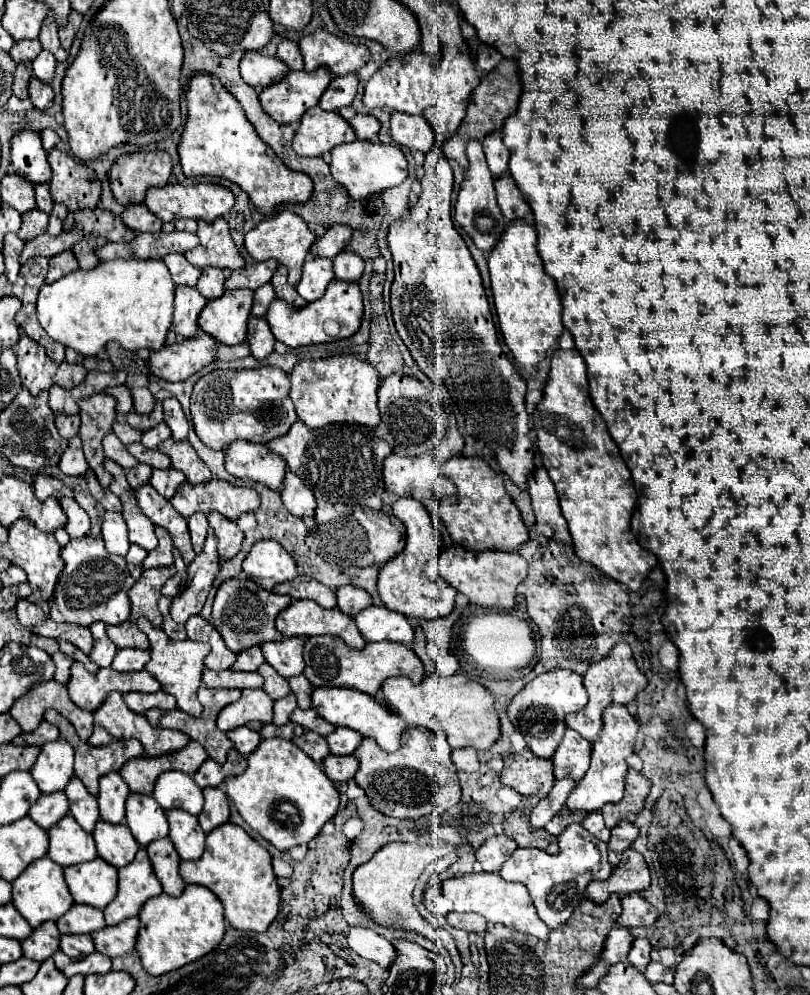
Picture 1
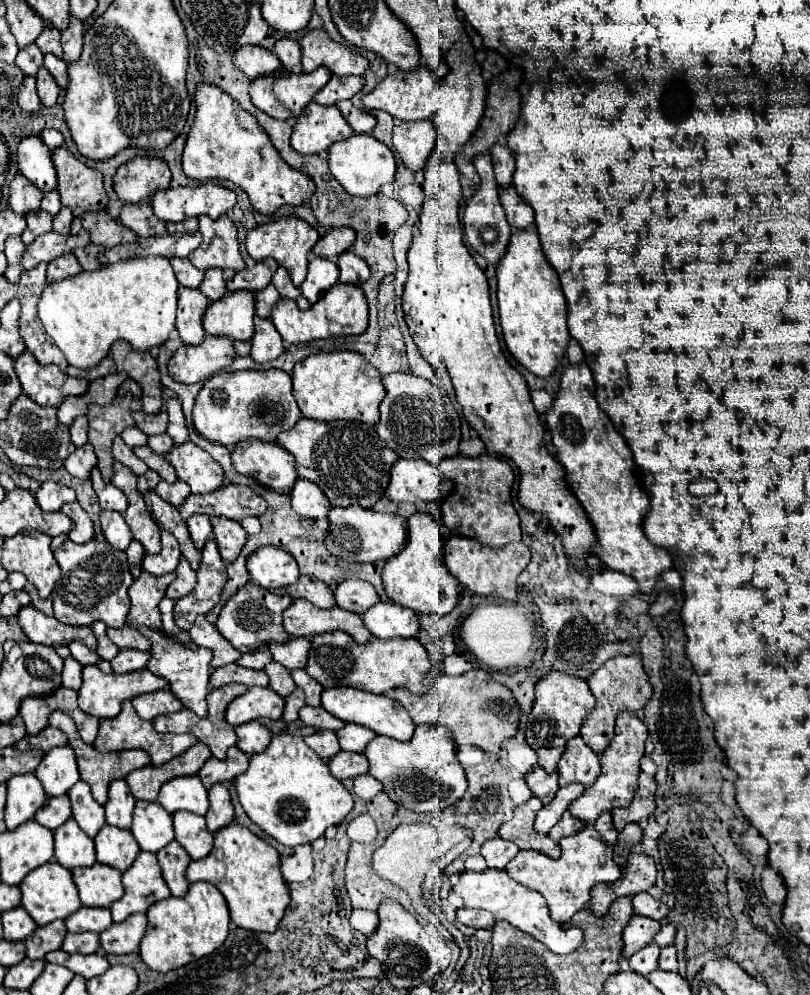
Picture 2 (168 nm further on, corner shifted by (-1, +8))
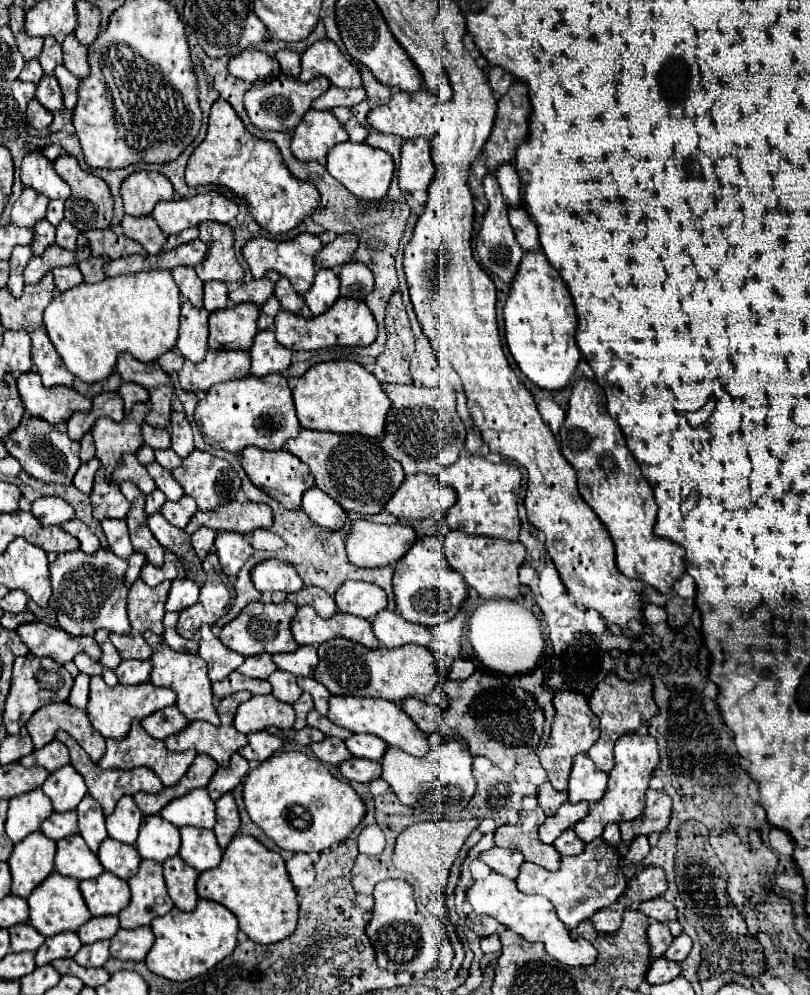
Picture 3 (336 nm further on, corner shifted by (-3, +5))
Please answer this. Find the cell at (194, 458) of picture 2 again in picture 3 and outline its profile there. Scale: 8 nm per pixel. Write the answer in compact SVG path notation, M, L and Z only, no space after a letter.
M193 450L187 458L183 458L183 464L173 470L173 476L183 486L185 494L195 498L197 508L201 512L211 512L215 508L235 500L235 496L241 488L241 478L237 476L237 472L233 470L233 466L227 460L215 458L215 456L201 452L201 450Z

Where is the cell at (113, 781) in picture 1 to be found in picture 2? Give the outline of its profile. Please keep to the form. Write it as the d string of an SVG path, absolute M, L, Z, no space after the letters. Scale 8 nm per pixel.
M125 779L111 781L109 785L109 799L105 803L107 823L129 829L131 827L131 815L133 815L135 797L129 793L129 787L125 785Z

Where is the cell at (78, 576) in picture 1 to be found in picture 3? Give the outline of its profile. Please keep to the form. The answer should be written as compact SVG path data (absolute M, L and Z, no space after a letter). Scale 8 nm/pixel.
M81 550L59 554L57 560L51 564L51 586L53 586L53 600L61 606L57 608L57 622L59 628L69 632L71 636L93 636L103 650L101 664L105 668L115 670L121 662L115 646L109 640L109 632L127 634L131 630L127 618L127 588L123 582L123 574L127 570L127 562L115 556L111 550L99 550L97 554L89 556Z

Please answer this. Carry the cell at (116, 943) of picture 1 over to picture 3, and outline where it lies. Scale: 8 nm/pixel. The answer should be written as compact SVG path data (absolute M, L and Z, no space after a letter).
M141 926L135 930L119 930L111 938L111 956L119 960L135 960L141 962L145 960L147 952L151 950L155 942L155 936L149 926Z

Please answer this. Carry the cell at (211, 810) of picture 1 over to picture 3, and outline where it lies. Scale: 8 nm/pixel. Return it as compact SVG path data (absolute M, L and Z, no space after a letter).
M227 792L217 800L217 824L213 828L219 846L225 850L227 844L231 842L231 838L237 834L241 826L239 820L239 812L237 812L237 804L233 800L233 794Z

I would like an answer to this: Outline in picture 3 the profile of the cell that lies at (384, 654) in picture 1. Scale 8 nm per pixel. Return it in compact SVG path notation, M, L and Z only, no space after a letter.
M335 638L319 646L319 664L315 668L315 680L303 676L297 678L297 684L313 696L315 710L319 710L323 716L327 714L331 694L385 698L391 702L403 702L409 696L427 700L437 682L439 676L437 676L435 658L423 646L407 644L395 650L387 650L387 648L369 650L363 644L355 644L345 638Z

